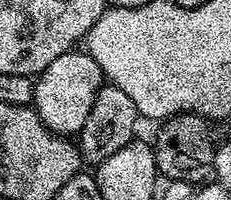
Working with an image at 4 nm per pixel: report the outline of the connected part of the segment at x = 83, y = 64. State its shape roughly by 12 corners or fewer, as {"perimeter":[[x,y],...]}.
{"perimeter":[[86,50],[49,62],[35,113],[74,137],[104,83]]}

